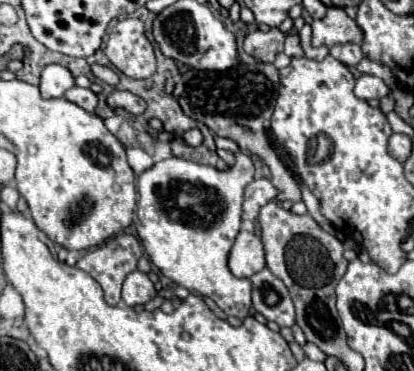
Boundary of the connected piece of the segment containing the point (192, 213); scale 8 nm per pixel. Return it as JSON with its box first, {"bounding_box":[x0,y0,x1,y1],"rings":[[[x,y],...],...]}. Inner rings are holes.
{"bounding_box":[135,151,253,315],"rings":[[[239,151],[235,153],[235,165],[227,171],[171,157],[155,163],[137,177],[139,203],[135,227],[153,265],[181,287],[211,297],[229,315],[231,307],[239,307],[239,299],[249,299],[241,291],[251,291],[249,279],[237,279],[231,275],[227,257],[241,227],[243,189],[253,181],[253,173],[253,161]],[[175,185],[199,185],[213,195],[197,195],[199,191],[173,191]]]}

